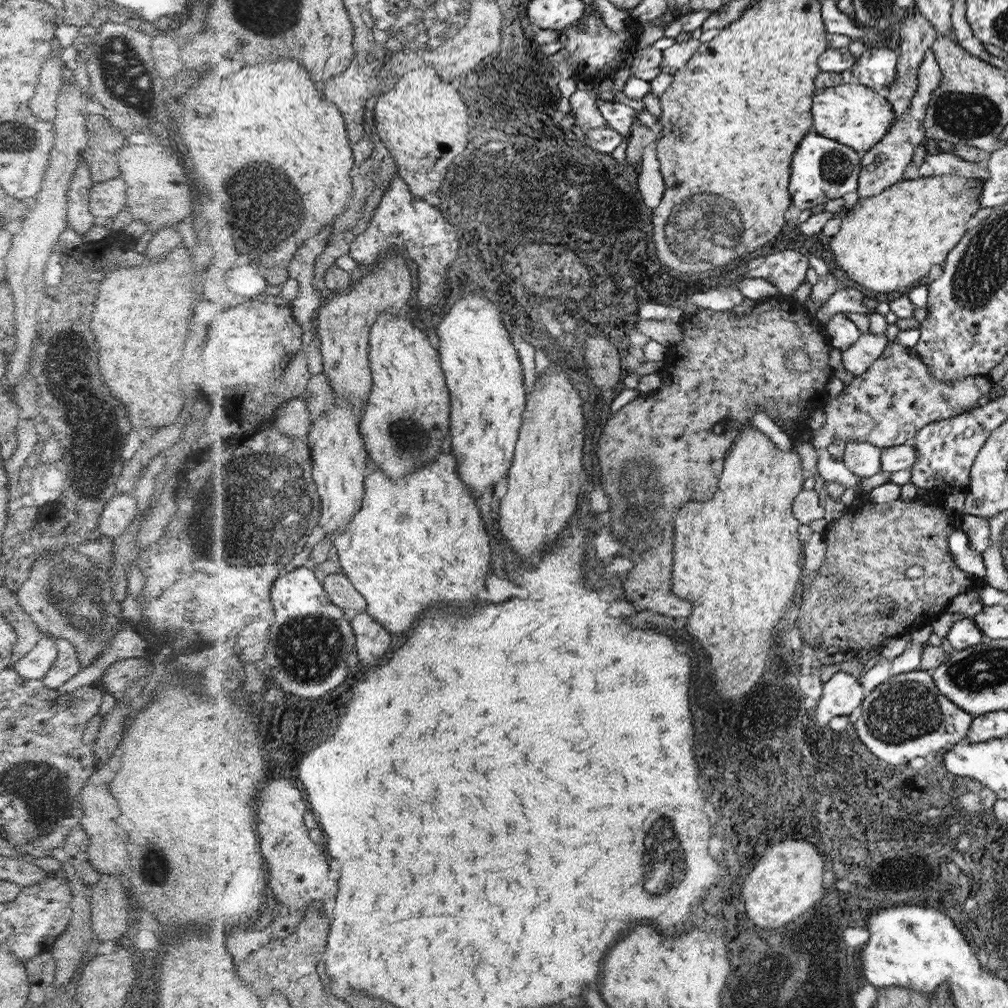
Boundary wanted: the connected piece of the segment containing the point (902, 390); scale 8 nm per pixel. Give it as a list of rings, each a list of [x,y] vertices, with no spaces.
[[[895,340],[886,344],[882,356],[866,372],[855,375],[845,388],[835,398],[829,397],[822,408],[826,422],[819,429],[812,430],[813,440],[810,440],[816,449],[826,449],[834,440],[844,440],[845,443],[858,440],[881,449],[904,445],[927,424],[970,410],[981,396],[989,394],[992,382],[986,375],[940,381],[913,347]]]

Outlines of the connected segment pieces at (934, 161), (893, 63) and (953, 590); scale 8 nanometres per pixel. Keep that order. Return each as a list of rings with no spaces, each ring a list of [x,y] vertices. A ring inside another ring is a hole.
[[[953,153],[928,154],[920,166],[913,168],[908,166],[904,178],[914,180],[920,177],[936,175],[962,175],[964,177],[976,177],[984,184],[990,181],[988,168],[981,168],[977,163],[964,161]]]
[[[869,46],[866,52],[856,58],[852,70],[854,81],[874,89],[883,97],[897,80],[899,50]]]
[[[896,500],[876,504],[868,501],[860,510],[846,514],[844,518],[830,523],[826,529],[826,557],[814,577],[813,588],[820,590],[819,606],[815,610],[805,609],[800,604],[795,627],[803,641],[810,647],[821,645],[822,649],[833,646],[847,648],[848,651],[862,647],[878,646],[884,640],[904,632],[912,624],[929,625],[930,618],[948,605],[950,598],[969,592],[977,578],[952,560],[948,536],[963,526],[963,516],[945,512],[940,505],[924,504],[920,500]],[[922,565],[924,573],[917,579],[906,576],[907,568]]]

